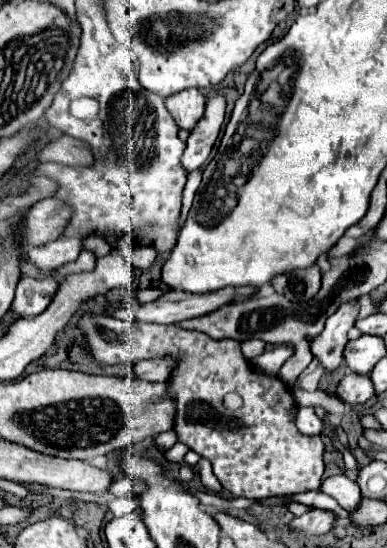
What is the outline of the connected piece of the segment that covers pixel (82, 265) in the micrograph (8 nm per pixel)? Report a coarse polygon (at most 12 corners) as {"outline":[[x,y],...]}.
{"outline":[[82,250],[76,262],[58,270],[58,280],[70,272],[88,272],[94,268],[94,252]]}

